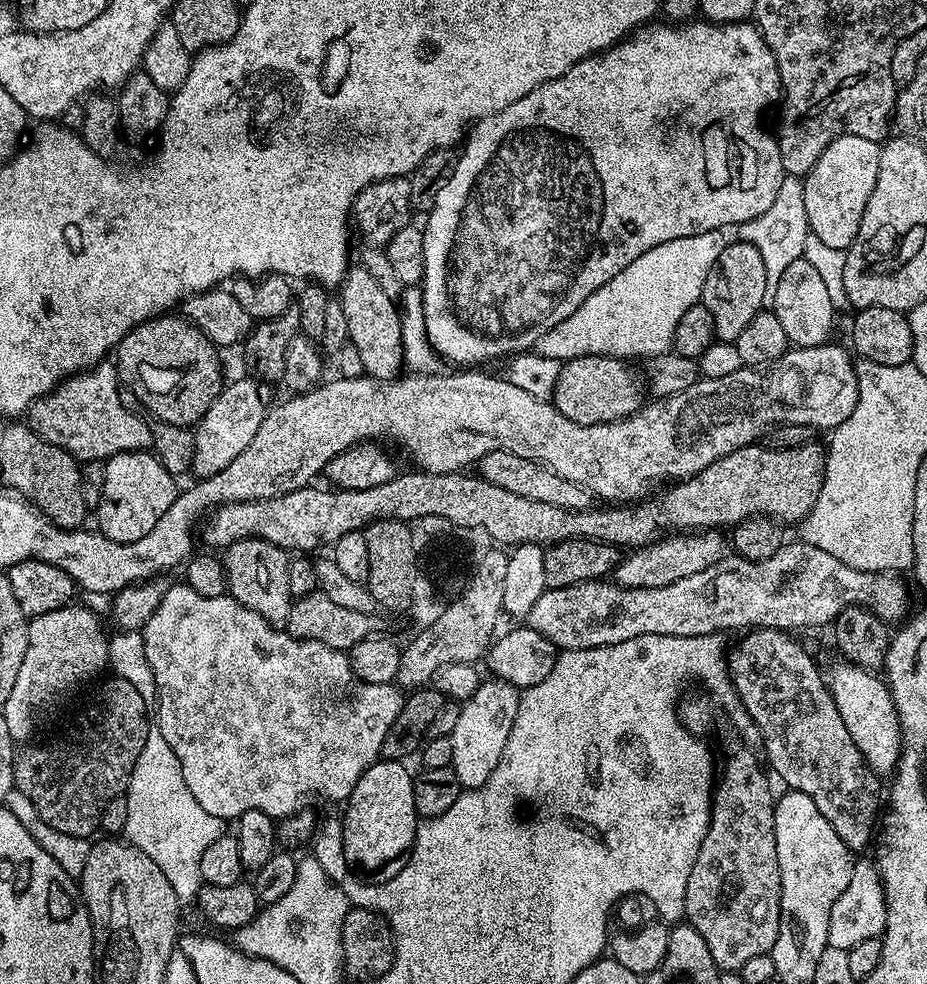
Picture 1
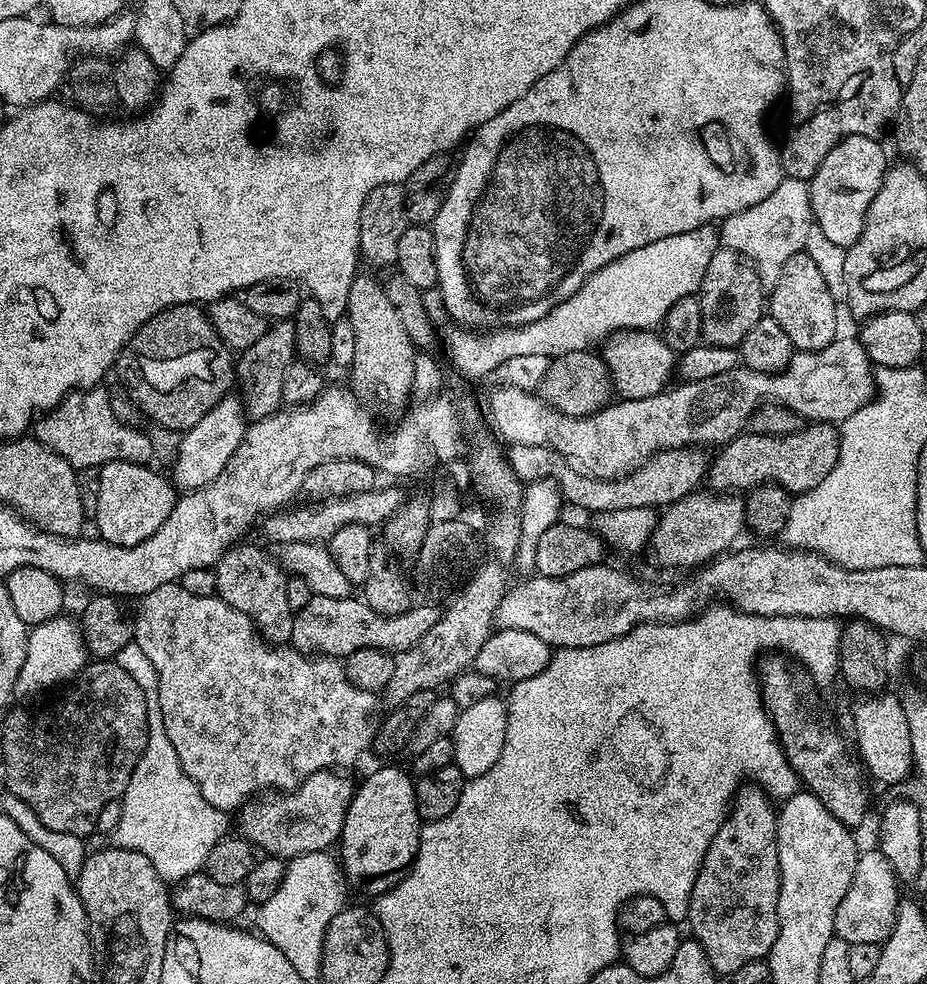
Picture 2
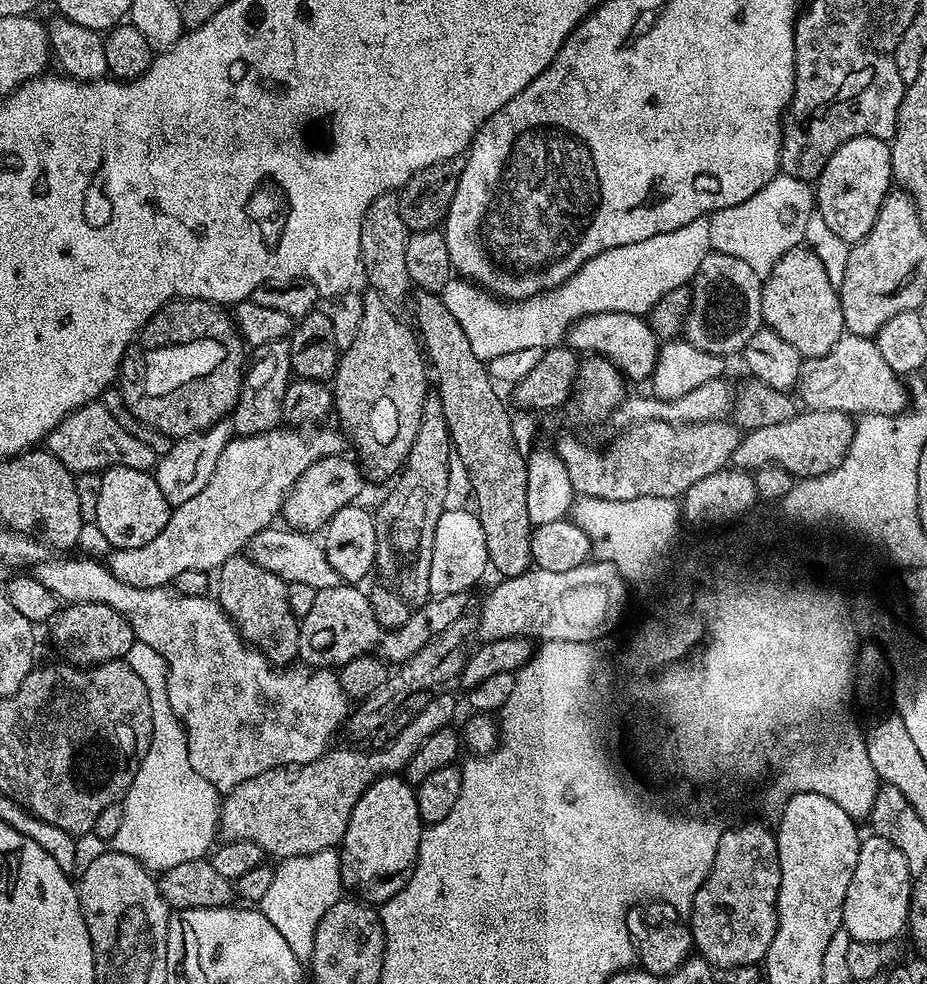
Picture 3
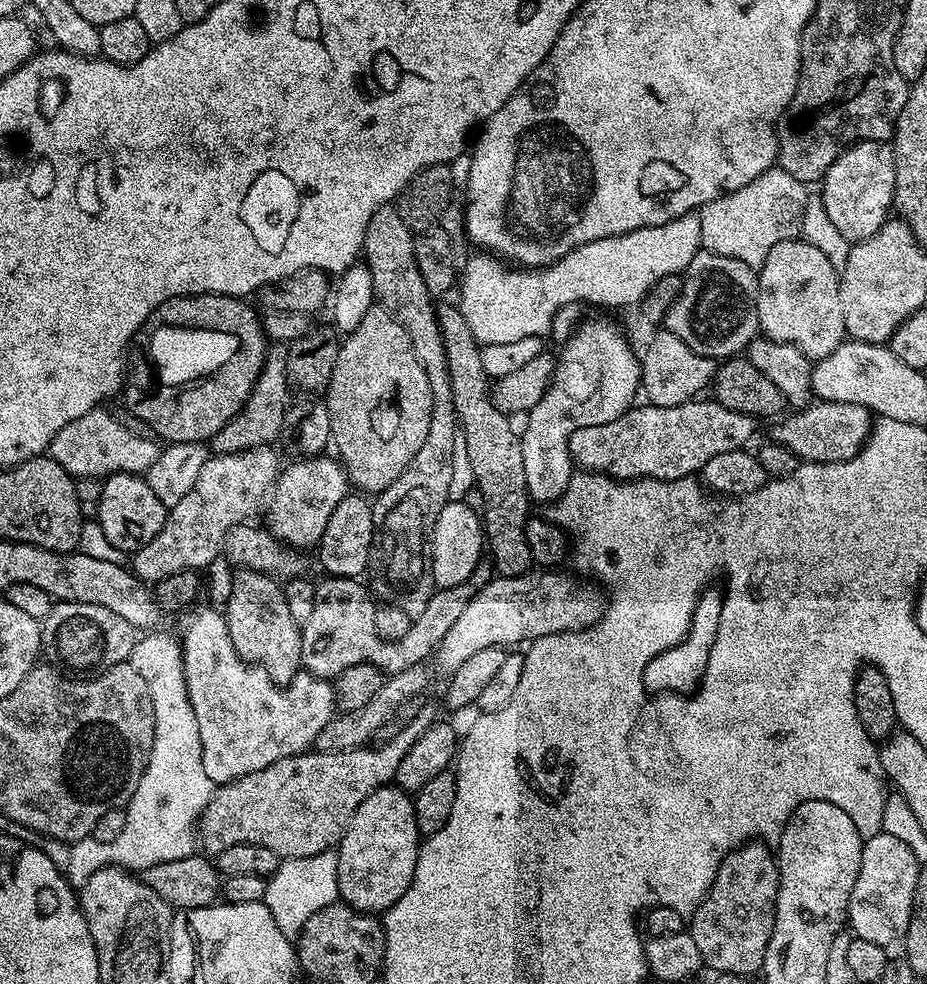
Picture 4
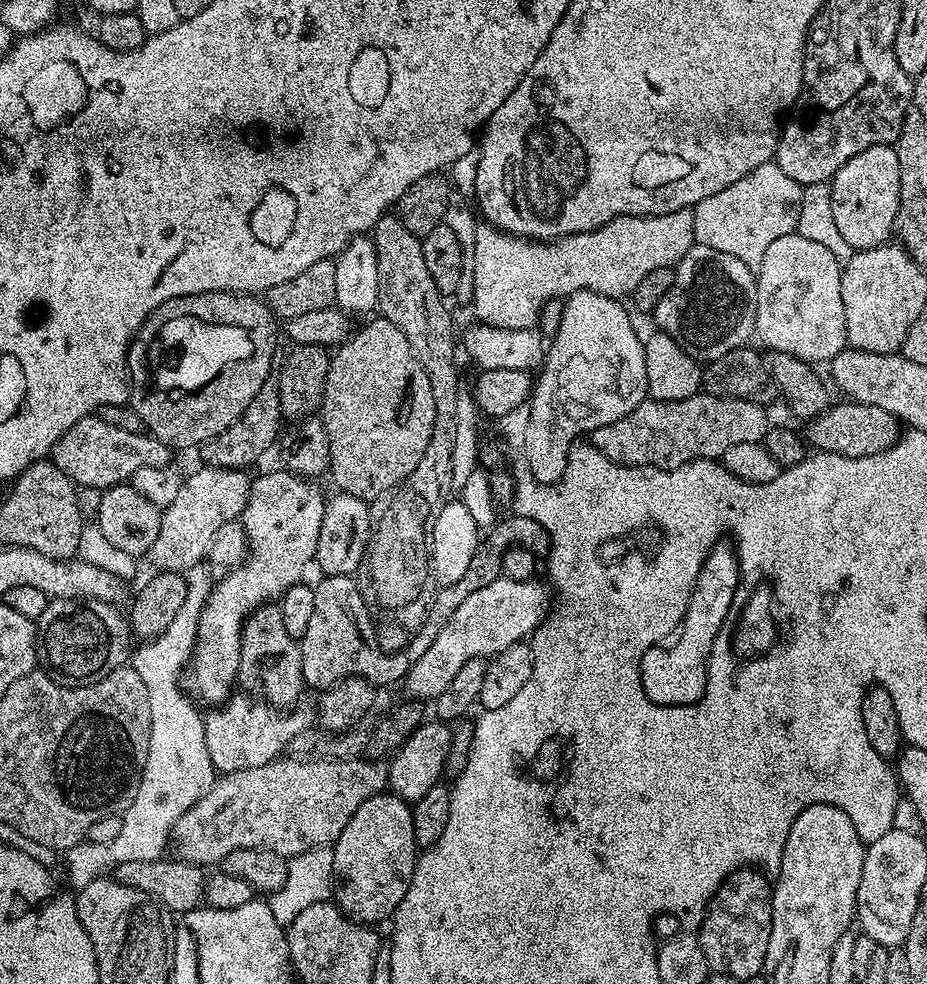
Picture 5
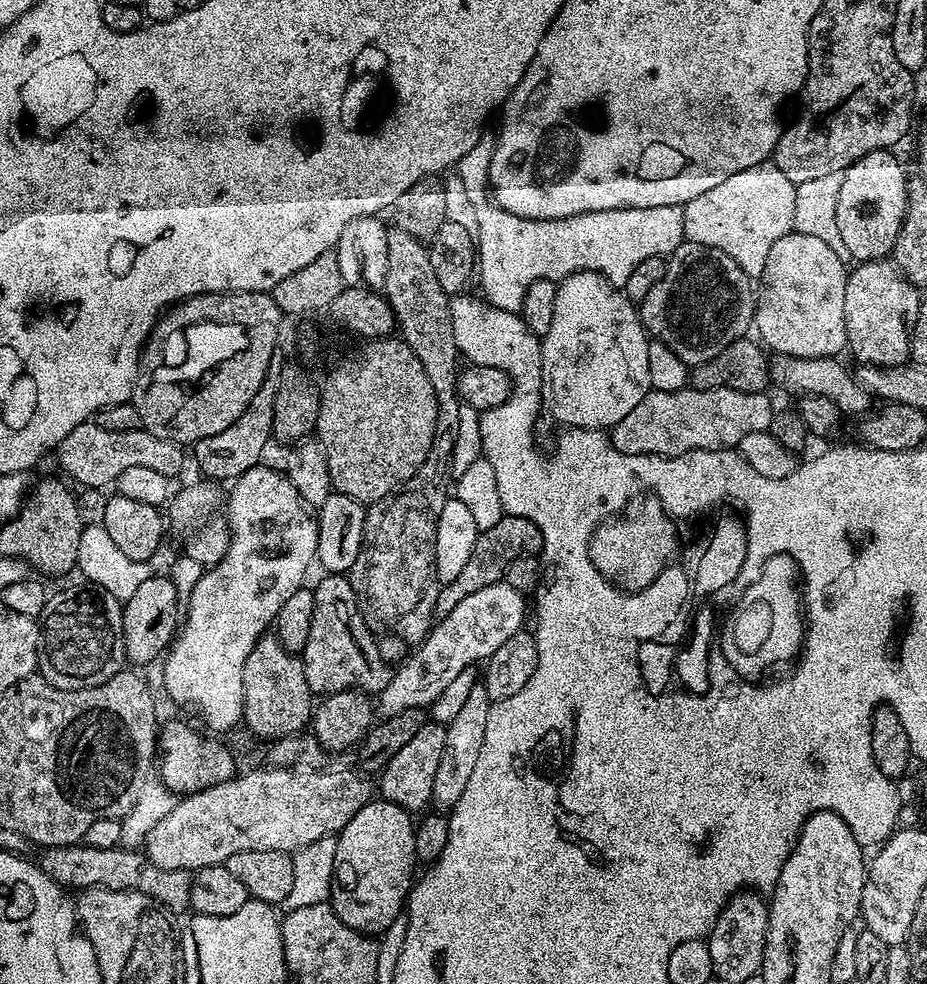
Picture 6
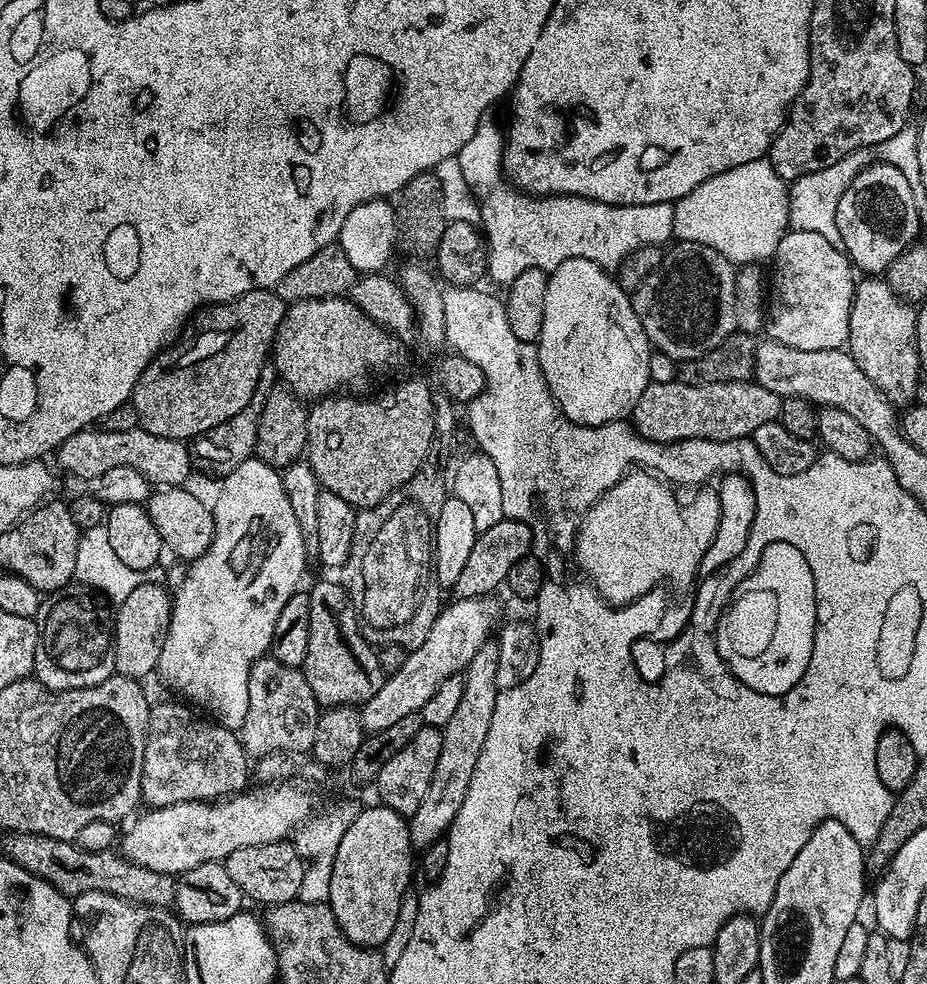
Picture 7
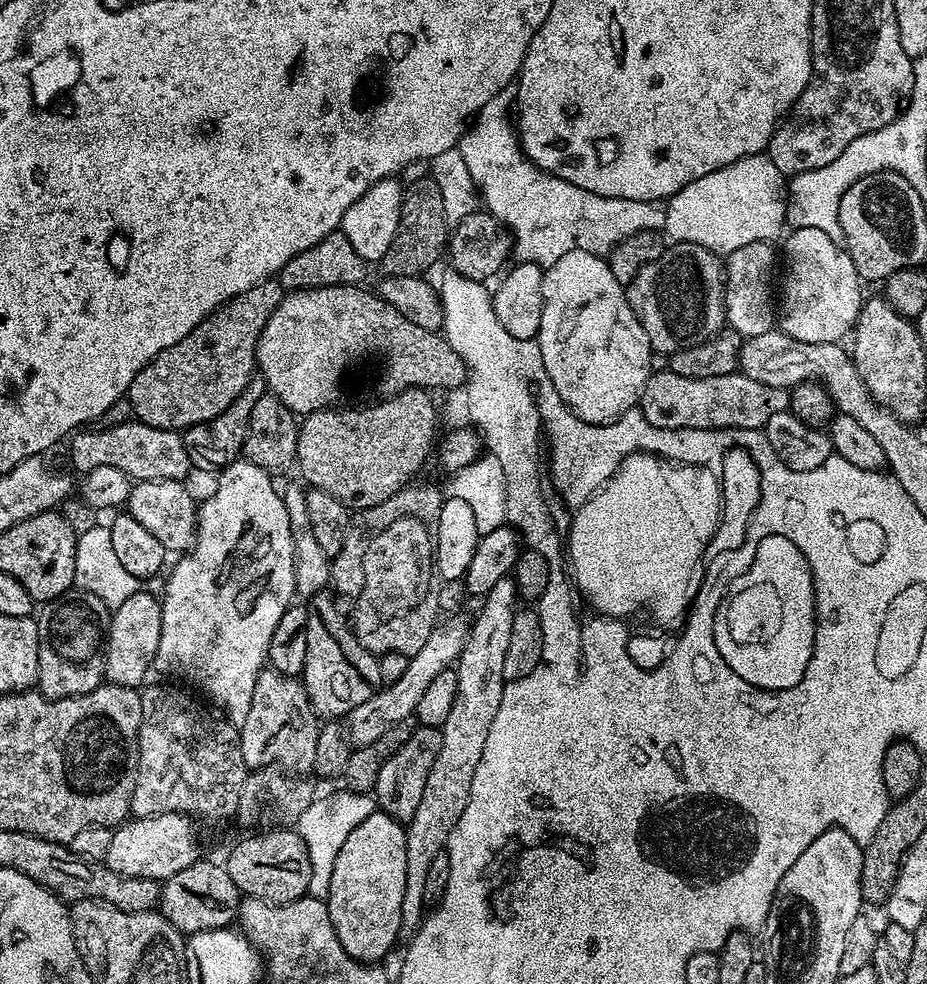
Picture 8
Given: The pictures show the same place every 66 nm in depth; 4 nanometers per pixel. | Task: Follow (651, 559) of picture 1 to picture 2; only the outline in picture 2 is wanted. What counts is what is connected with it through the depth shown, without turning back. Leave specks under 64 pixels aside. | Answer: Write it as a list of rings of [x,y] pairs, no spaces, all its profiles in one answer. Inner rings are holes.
[[[697,490],[681,500],[667,505],[652,530],[652,556],[664,568],[693,568],[724,555],[737,543],[740,531],[745,531],[744,500],[736,494],[721,494],[715,490]]]

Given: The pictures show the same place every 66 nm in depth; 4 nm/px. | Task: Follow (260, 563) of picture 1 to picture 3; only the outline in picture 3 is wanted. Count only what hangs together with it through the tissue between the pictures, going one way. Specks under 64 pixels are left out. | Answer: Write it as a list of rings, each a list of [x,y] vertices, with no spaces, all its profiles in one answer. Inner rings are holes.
[[[247,554],[231,556],[226,558],[226,562],[222,562],[222,566],[215,573],[214,596],[222,611],[236,625],[242,639],[258,649],[268,659],[269,664],[288,666],[299,657],[298,638],[300,637],[300,625],[297,616],[290,610],[288,584],[282,578],[278,578],[278,574],[270,574],[270,570],[262,570],[262,566],[258,566],[258,562],[254,562]]]

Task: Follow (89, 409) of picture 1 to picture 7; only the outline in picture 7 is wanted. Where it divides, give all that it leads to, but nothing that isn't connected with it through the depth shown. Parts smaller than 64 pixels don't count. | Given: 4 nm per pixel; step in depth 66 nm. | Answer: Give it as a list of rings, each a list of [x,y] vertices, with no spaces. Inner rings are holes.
[[[89,426],[82,429],[81,432],[70,434],[70,438],[66,438],[66,442],[62,442],[60,447],[54,453],[55,459],[60,459],[60,464],[72,476],[77,476],[80,480],[95,481],[102,474],[106,474],[106,470],[110,470],[114,466],[134,466],[134,470],[138,470],[146,477],[149,482],[156,486],[184,486],[189,482],[188,475],[194,472],[192,467],[192,453],[189,445],[183,440],[175,440],[174,438],[158,438],[154,434],[150,434],[146,429],[138,427],[134,430],[125,430],[122,434],[110,434],[109,432],[101,432],[99,427]]]

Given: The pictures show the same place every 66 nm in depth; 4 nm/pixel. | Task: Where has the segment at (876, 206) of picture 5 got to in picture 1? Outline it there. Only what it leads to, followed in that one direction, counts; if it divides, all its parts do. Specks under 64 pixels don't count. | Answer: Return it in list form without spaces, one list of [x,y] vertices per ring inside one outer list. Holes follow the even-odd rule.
[[[839,136],[822,150],[822,158],[803,177],[809,233],[826,242],[826,246],[846,250],[854,242],[866,202],[870,202],[874,182],[878,182],[880,149],[881,145],[870,138]]]

